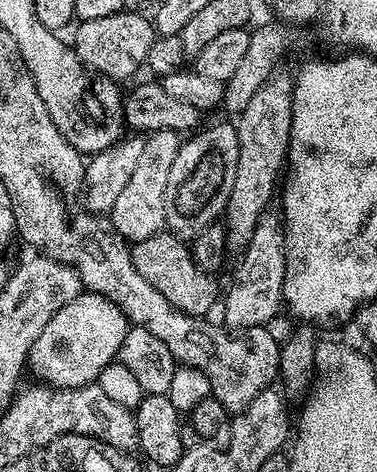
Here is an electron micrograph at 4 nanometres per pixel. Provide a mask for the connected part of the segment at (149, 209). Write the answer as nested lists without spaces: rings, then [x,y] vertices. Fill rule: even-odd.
[[[154,130],[145,138],[143,153],[139,156],[135,172],[131,172],[131,180],[127,180],[127,184],[123,187],[123,192],[116,198],[115,204],[109,209],[107,215],[115,224],[117,231],[130,243],[147,240],[166,229],[165,201],[167,200],[167,176],[171,176],[171,167],[175,165],[175,156],[179,156],[179,148],[182,141],[182,135],[176,130]]]

